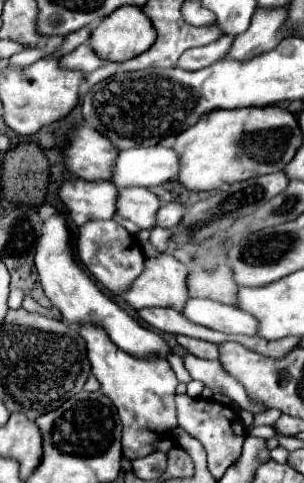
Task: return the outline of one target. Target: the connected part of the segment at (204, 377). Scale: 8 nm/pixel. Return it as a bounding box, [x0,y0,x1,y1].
[185,354,267,416]

